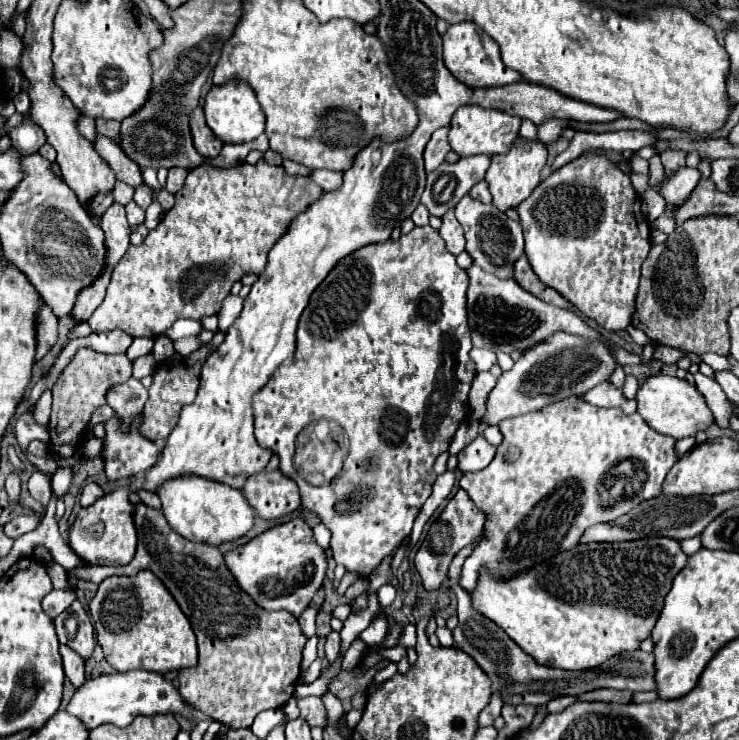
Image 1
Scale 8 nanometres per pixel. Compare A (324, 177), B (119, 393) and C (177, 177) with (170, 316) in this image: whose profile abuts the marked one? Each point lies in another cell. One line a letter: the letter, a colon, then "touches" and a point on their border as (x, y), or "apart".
A: touches (315, 183)
B: apart
C: touches (183, 184)

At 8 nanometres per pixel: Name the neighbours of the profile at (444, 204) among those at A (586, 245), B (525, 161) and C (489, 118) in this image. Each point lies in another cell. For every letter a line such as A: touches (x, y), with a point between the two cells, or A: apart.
A: apart
B: touches (488, 167)
C: touches (474, 155)

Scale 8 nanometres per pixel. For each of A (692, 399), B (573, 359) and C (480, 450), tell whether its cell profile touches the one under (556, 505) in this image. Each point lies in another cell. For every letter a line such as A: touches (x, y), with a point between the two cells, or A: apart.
A: touches (655, 429)
B: touches (538, 409)
C: touches (484, 467)

